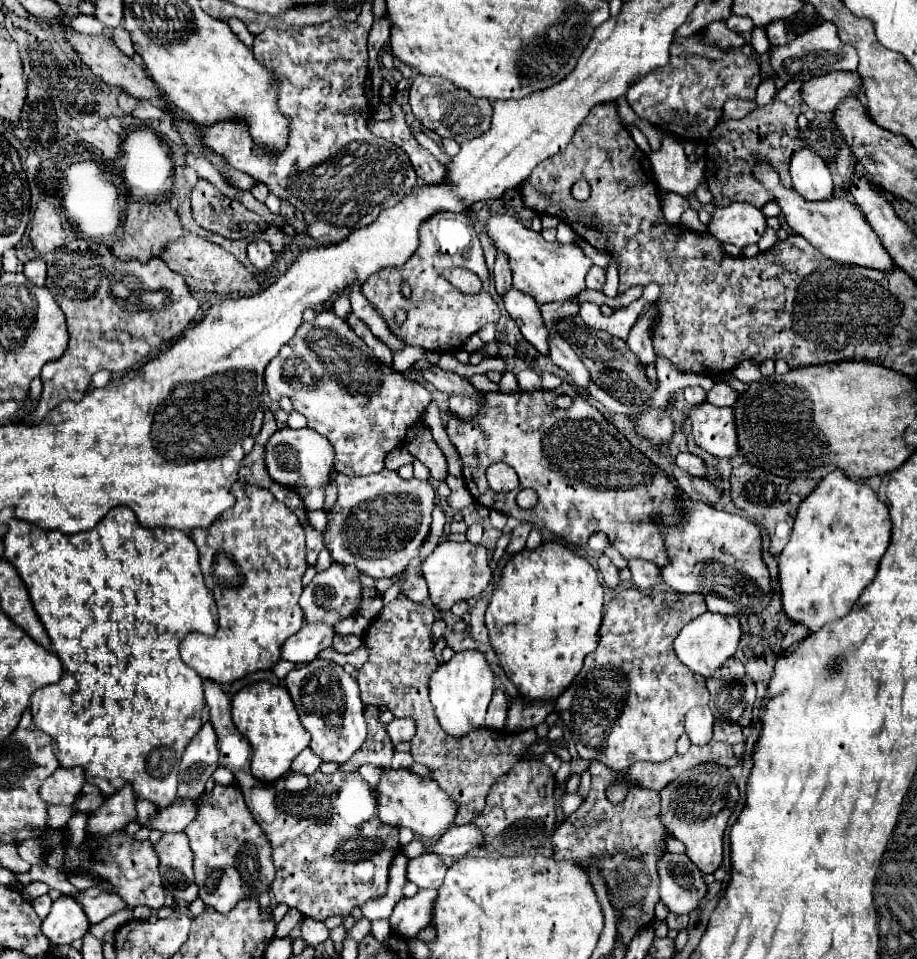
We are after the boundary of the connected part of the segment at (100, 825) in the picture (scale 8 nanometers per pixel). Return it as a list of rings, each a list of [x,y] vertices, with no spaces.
[[[125,784],[125,788],[111,794],[103,802],[103,806],[91,814],[87,832],[89,834],[109,834],[115,830],[123,830],[137,816],[135,802],[137,802],[137,796],[133,792],[133,786]]]

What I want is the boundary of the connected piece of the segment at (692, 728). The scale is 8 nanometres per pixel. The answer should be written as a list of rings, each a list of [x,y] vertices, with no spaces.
[[[709,706],[693,708],[685,716],[685,732],[689,734],[691,744],[707,744],[713,734],[713,724],[715,724],[715,716]]]

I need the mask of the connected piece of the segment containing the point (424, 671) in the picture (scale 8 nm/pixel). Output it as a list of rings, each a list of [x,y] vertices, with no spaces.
[[[403,594],[385,604],[379,618],[369,626],[363,638],[369,646],[369,660],[359,668],[357,682],[363,704],[387,706],[395,716],[409,716],[417,720],[417,736],[411,740],[411,754],[415,762],[433,770],[433,778],[439,782],[441,790],[457,804],[455,824],[469,824],[485,806],[491,780],[505,774],[523,756],[531,758],[531,754],[527,754],[527,746],[535,744],[537,734],[535,728],[527,728],[519,734],[477,728],[461,738],[443,732],[429,700],[429,678],[439,666],[433,656],[433,622],[435,612],[429,606],[413,602]]]

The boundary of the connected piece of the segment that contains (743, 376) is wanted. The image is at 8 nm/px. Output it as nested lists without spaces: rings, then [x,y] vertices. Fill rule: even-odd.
[[[743,360],[741,364],[737,364],[737,368],[733,368],[733,376],[735,376],[737,380],[743,380],[743,382],[755,382],[755,380],[761,380],[759,362]]]

